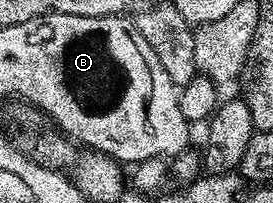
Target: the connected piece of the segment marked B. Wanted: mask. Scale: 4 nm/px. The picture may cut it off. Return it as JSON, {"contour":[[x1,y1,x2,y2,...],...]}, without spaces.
{"contour":[[128,24,128,31,130,43,138,49,136,67,134,65,124,67,124,51,110,49,106,31,88,31,88,33,74,37,64,47,64,51,62,51,62,83,66,85,66,91,72,97,74,105,82,113,86,113,88,117,102,117,102,115,114,111,118,105,124,105,124,97,132,85,132,77,130,77,128,69,140,69,140,57,142,57,144,69,148,71,148,91,142,101,144,123,146,123,148,137,152,137,152,141,156,145,156,135,164,137,166,133,170,133,170,119,176,119,176,107,180,107,178,102,179,86,174,85,172,79,168,79,168,75,160,67,160,59,156,59,152,47,148,47,144,35,140,35,137,24]]}

